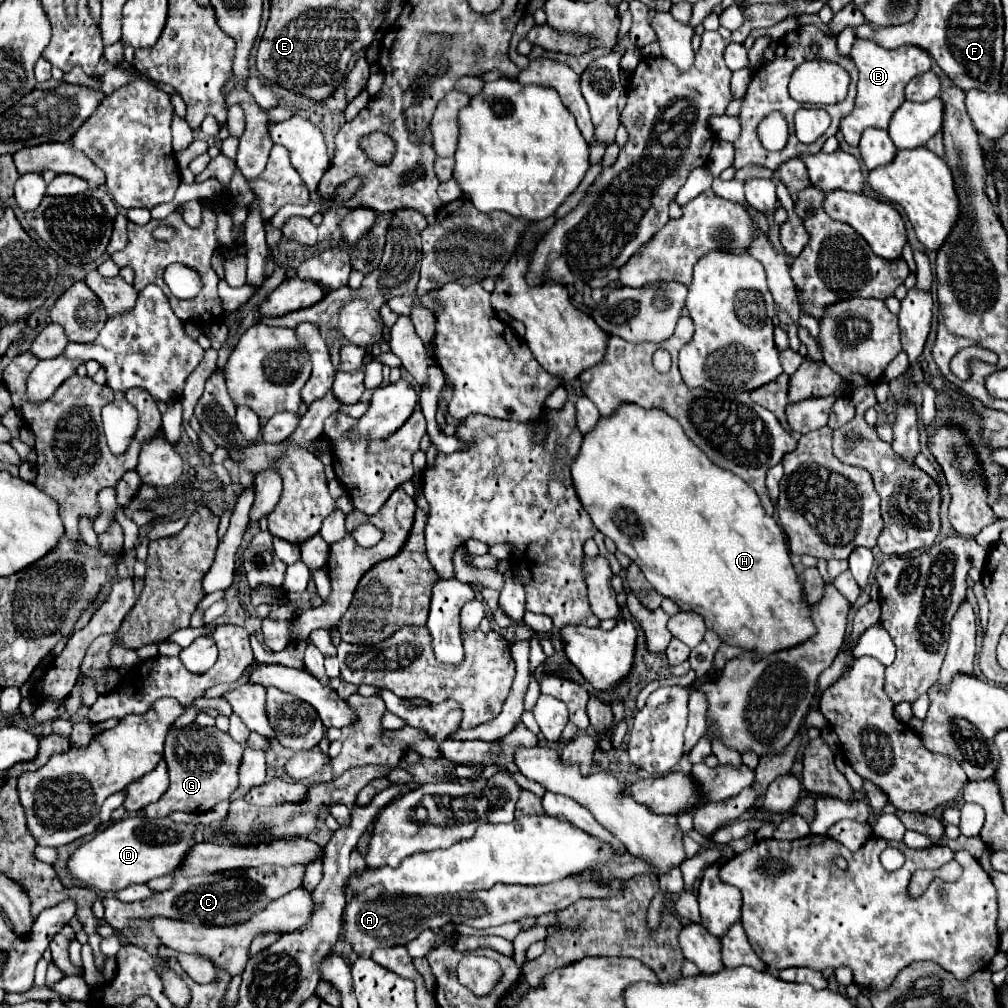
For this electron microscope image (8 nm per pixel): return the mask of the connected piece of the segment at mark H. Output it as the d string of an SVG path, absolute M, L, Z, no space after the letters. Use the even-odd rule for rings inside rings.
M622 405L612 417L608 419L600 419L596 429L590 431L580 447L580 455L576 457L576 461L572 463L572 479L574 479L574 487L576 493L584 505L584 509L590 513L594 525L606 535L610 537L618 551L622 551L624 555L628 555L644 573L644 577L648 579L648 583L652 583L654 589L658 589L664 597L672 599L680 611L692 611L698 613L706 627L712 629L718 637L722 637L722 643L732 645L732 647L742 647L746 651L754 653L754 659L762 659L768 657L770 653L776 653L780 649L788 649L788 647L796 647L798 643L808 641L810 637L816 635L816 627L812 623L810 617L810 605L804 599L804 587L800 585L800 577L794 571L792 559L790 559L790 551L788 545L784 541L784 531L780 529L780 525L768 517L760 505L760 499L756 497L756 491L750 489L740 477L736 477L734 473L728 473L716 465L712 465L712 461L708 461L708 457L704 457L704 453L684 435L684 431L680 429L680 423L676 423L670 415L666 415L662 409L642 409L638 405ZM622 511L632 511L638 517L638 525L642 529L642 535L638 537L628 537L620 531L618 527L618 513Z

